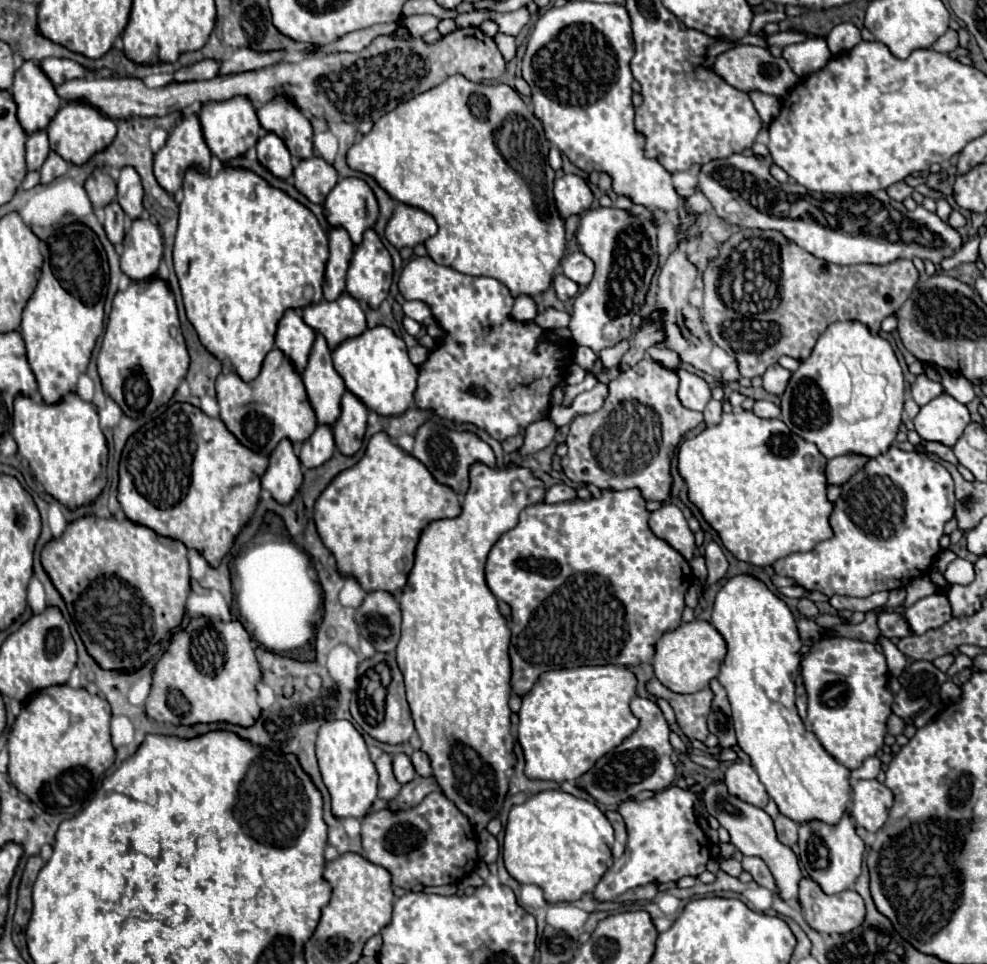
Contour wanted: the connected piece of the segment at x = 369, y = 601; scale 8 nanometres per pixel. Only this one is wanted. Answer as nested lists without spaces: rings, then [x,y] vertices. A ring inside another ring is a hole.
[[[368,592],[356,610],[356,624],[362,636],[370,636],[378,652],[394,652],[400,638],[400,606],[390,592]]]

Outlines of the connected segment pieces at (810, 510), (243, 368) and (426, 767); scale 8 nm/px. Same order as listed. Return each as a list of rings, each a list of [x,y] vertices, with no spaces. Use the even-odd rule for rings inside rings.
[[[740,410],[740,412],[732,412],[732,414],[722,414],[722,422],[720,422],[720,424],[706,428],[702,434],[698,434],[698,436],[692,438],[692,440],[686,440],[686,442],[680,446],[680,454],[678,454],[678,470],[680,470],[682,478],[686,480],[688,498],[700,508],[700,512],[704,514],[704,518],[708,520],[708,524],[720,534],[724,546],[726,546],[738,560],[744,560],[744,562],[750,562],[750,564],[756,564],[756,566],[770,566],[770,564],[774,564],[778,558],[784,558],[784,556],[788,556],[788,554],[808,552],[808,550],[812,550],[818,542],[828,540],[828,538],[834,536],[834,532],[832,532],[832,528],[830,528],[830,514],[832,514],[834,504],[832,504],[832,502],[828,500],[828,496],[826,496],[826,490],[828,490],[826,464],[828,464],[828,460],[820,454],[820,450],[818,450],[812,442],[806,442],[804,438],[800,438],[798,434],[794,434],[782,420],[778,420],[778,418],[774,418],[774,420],[764,420],[764,418],[758,418],[758,416],[756,416],[754,412],[750,412],[750,410]]]
[[[222,166],[216,176],[210,176],[202,168],[188,168],[188,172],[184,176],[182,192],[184,192],[184,198],[180,202],[180,218],[178,218],[176,244],[174,244],[174,268],[176,268],[176,276],[180,280],[182,298],[184,298],[188,320],[196,328],[198,338],[208,348],[208,352],[212,352],[218,360],[230,358],[232,368],[238,372],[238,376],[244,382],[250,382],[250,380],[254,380],[258,376],[266,354],[274,346],[276,324],[282,318],[284,310],[286,308],[302,308],[302,306],[308,306],[308,304],[314,304],[314,302],[322,300],[322,278],[324,278],[324,268],[326,268],[326,258],[328,258],[328,238],[326,238],[326,232],[318,224],[316,216],[304,204],[300,204],[298,200],[290,198],[286,192],[282,192],[278,188],[272,188],[264,178],[260,178],[258,174],[254,174],[252,170],[246,170],[246,168]]]
[[[414,750],[414,754],[410,758],[412,758],[412,764],[414,764],[414,768],[416,768],[418,774],[432,774],[430,758],[422,750]]]

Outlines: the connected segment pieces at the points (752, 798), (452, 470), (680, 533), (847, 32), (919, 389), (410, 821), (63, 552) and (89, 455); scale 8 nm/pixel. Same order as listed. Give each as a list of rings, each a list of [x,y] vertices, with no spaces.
[[[734,762],[728,766],[724,772],[724,784],[728,792],[742,802],[748,802],[752,806],[764,808],[768,804],[768,794],[766,788],[762,786],[756,770],[750,764],[744,762]]]
[[[426,420],[414,434],[416,442],[414,442],[414,450],[412,454],[434,474],[434,478],[454,490],[458,490],[460,494],[464,494],[468,490],[468,468],[470,462],[482,460],[488,466],[496,464],[494,452],[492,448],[474,432],[466,430],[466,432],[454,432],[450,428],[446,428],[444,424],[438,424],[434,420]]]
[[[666,504],[660,510],[652,512],[652,516],[650,516],[650,528],[652,528],[652,532],[658,538],[666,540],[686,560],[692,560],[694,550],[696,550],[694,534],[688,528],[688,522],[686,522],[686,518],[684,518],[684,514],[680,512],[678,506]]]
[[[838,24],[832,28],[832,32],[828,34],[826,42],[828,42],[828,48],[834,56],[840,56],[840,54],[846,54],[850,52],[858,42],[860,42],[860,30],[854,26],[854,24]]]
[[[918,374],[914,384],[910,386],[910,394],[912,394],[912,400],[918,404],[918,406],[924,406],[926,402],[930,402],[930,398],[936,398],[938,394],[942,394],[944,388],[930,380],[926,374]]]
[[[442,792],[428,794],[420,804],[410,806],[400,812],[392,812],[386,806],[370,810],[362,818],[362,848],[364,856],[386,868],[392,874],[392,884],[404,890],[412,890],[416,884],[424,886],[442,886],[442,884],[456,884],[468,872],[472,872],[478,864],[478,848],[476,848],[476,832],[470,824],[468,816],[462,814],[452,800],[448,800]]]
[[[82,516],[76,522],[70,522],[60,538],[52,538],[44,544],[42,566],[58,592],[64,596],[88,654],[96,658],[106,670],[132,672],[159,653],[162,641],[169,636],[167,633],[178,628],[184,618],[184,604],[190,594],[190,568],[186,554],[188,548],[180,540],[160,536],[128,518]]]
[[[68,392],[56,404],[36,402],[30,396],[18,394],[14,400],[12,420],[12,434],[18,452],[30,462],[36,480],[50,496],[68,508],[96,500],[106,484],[102,474],[102,456],[108,454],[108,448],[94,404],[82,400],[76,392]]]

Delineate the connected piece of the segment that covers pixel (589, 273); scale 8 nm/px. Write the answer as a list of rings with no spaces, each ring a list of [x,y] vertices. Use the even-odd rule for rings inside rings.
[[[584,252],[568,254],[562,260],[562,274],[566,274],[570,280],[578,282],[580,286],[588,286],[594,276],[594,262]]]

